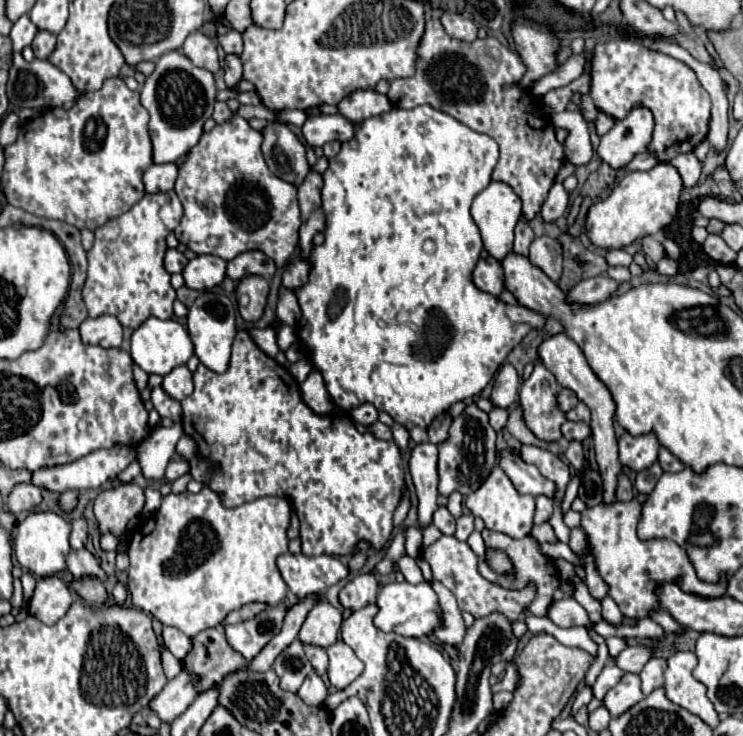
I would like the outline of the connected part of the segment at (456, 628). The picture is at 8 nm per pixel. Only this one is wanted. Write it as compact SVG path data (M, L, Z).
M432 581L430 585L436 591L438 601L440 601L440 609L442 609L442 625L438 629L434 629L434 635L442 643L460 645L466 635L466 627L462 621L462 613L456 605L456 597L440 581Z

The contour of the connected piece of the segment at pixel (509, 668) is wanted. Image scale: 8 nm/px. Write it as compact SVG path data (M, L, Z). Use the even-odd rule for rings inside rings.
M508 663L505 669L505 675L498 683L491 687L492 693L498 691L513 692L518 686L518 669L514 663Z

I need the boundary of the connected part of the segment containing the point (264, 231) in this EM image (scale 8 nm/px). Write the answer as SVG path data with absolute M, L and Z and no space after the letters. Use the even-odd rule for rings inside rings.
M234 115L204 133L198 145L188 151L174 187L184 205L184 217L174 233L190 251L198 255L210 253L230 261L238 253L260 249L278 267L290 261L300 229L298 191L270 173L260 145L262 133L254 131L246 119ZM212 237L220 237L218 247L208 247L208 239Z

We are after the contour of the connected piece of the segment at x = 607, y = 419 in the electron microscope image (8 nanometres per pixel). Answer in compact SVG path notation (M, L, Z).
M564 333L550 337L548 341L544 341L540 345L540 357L544 361L544 365L554 373L554 377L558 379L558 383L562 387L572 389L578 399L592 411L592 443L594 443L594 451L596 451L596 463L598 463L598 471L602 475L602 483L604 483L604 491L602 491L602 503L610 505L610 501L616 501L614 493L616 493L616 485L618 485L618 475L620 475L620 459L618 459L618 445L616 445L616 433L614 433L614 413L616 413L616 405L614 399L608 391L608 387L594 375L594 371L590 369L590 365L586 363L584 353L580 351L580 347Z

